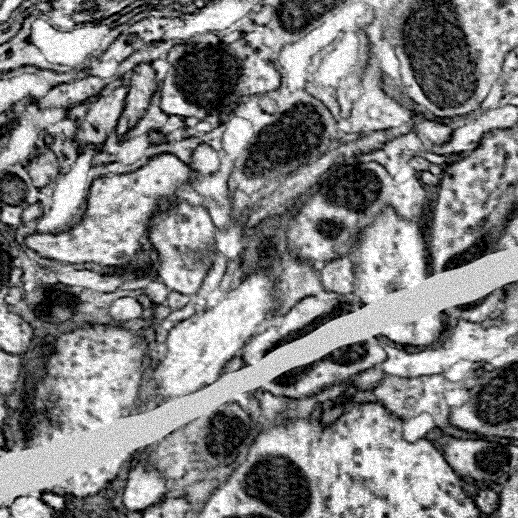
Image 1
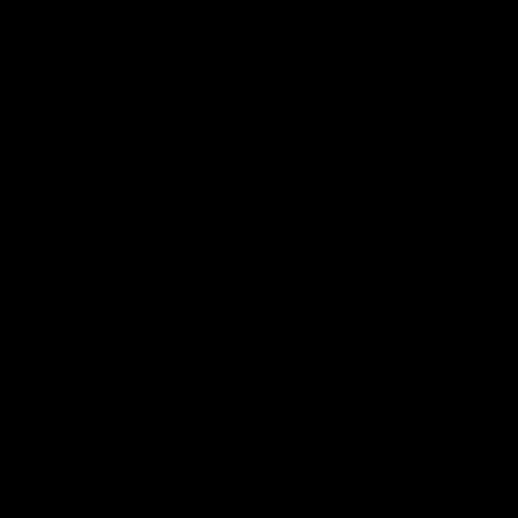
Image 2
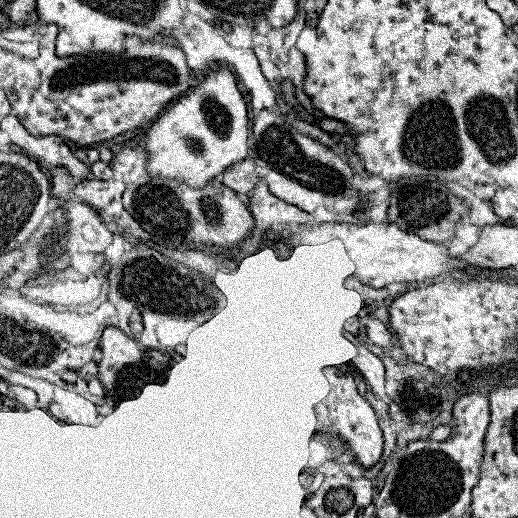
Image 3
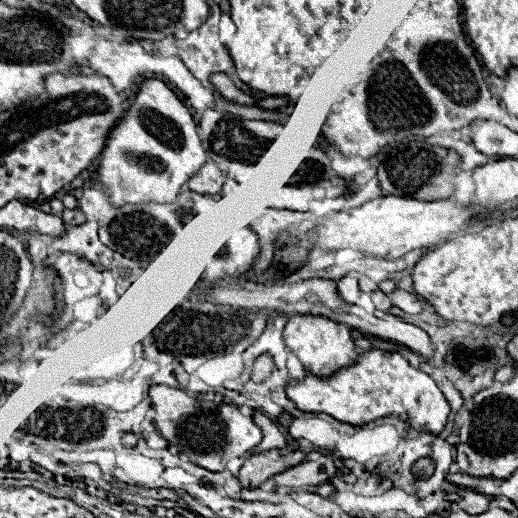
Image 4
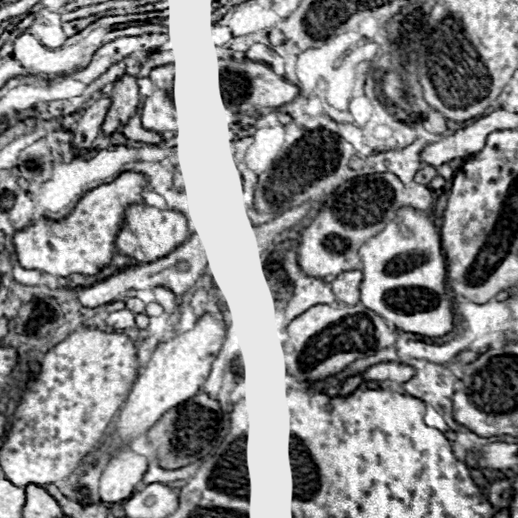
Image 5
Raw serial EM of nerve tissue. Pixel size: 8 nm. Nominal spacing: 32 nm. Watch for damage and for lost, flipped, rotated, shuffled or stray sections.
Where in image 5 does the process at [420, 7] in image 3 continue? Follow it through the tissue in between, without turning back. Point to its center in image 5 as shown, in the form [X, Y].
[346, 492]

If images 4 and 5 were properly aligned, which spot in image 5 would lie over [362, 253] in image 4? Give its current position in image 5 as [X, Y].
[179, 331]

